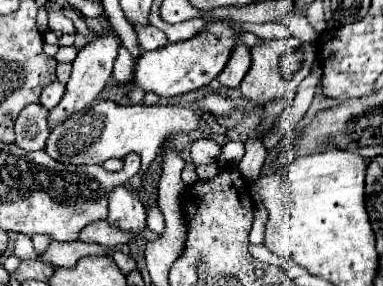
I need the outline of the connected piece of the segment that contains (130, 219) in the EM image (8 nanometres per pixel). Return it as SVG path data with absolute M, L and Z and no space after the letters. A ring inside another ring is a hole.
M122 184L110 194L108 202L110 214L106 220L122 232L142 236L142 232L146 230L146 208L138 200L136 192L130 190L126 184Z

